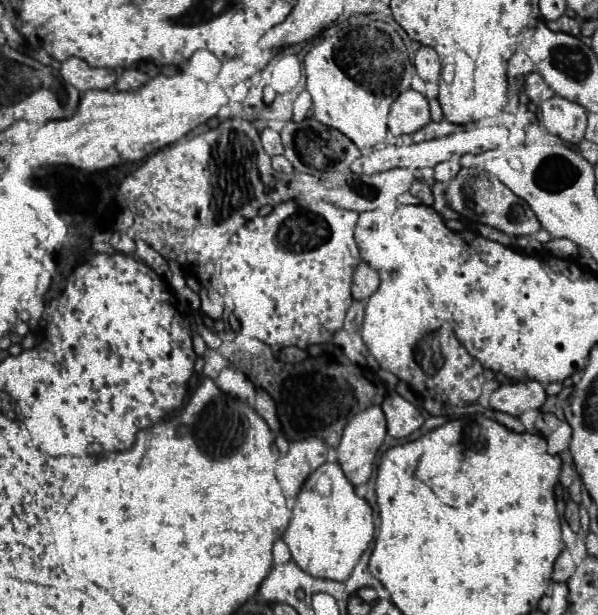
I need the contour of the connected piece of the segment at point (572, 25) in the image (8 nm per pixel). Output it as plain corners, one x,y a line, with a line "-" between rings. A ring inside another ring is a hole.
561,16
559,20
547,22
547,28
551,28
553,32
571,32
571,36
581,36
577,20
573,20
569,16

